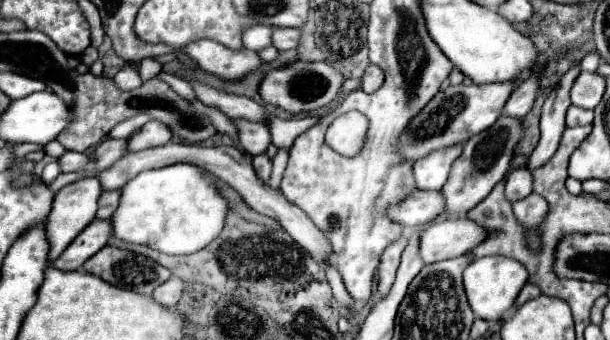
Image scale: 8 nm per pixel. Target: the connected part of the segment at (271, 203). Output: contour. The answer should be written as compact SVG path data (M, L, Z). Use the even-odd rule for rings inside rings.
M170 142L166 146L158 146L158 148L150 148L150 150L142 150L142 152L130 152L126 154L120 162L116 162L116 166L110 166L108 170L102 170L98 174L100 184L104 186L104 190L118 190L122 188L126 182L130 182L132 178L136 178L140 172L144 170L154 170L154 168L164 168L168 164L176 164L176 162L192 162L196 166L200 166L204 172L212 174L214 178L228 182L234 190L240 192L240 196L244 198L244 202L254 208L260 214L266 214L270 218L274 218L316 262L324 262L334 258L328 242L324 242L324 234L320 234L320 230L316 230L314 222L308 218L308 214L304 210L300 210L298 206L290 204L284 194L280 190L270 188L266 182L262 182L252 166L252 158L244 152L240 152L236 146L214 146L214 148L206 148L200 144L178 144L178 142Z

